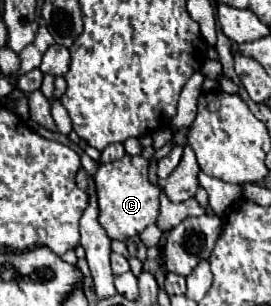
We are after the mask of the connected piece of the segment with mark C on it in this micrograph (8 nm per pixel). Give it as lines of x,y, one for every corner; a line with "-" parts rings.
125,154
121,160
101,164
95,174
97,202
99,202
99,224
109,238
129,240
137,232
143,232
149,224
155,224
159,214
159,188
147,178
149,162
143,156

